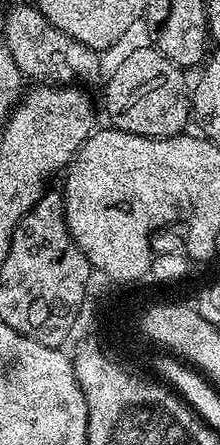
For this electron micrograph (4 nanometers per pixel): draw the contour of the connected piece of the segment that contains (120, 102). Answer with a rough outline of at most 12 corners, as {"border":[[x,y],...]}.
{"border":[[136,48],[104,88],[111,127],[179,136],[185,73]]}

